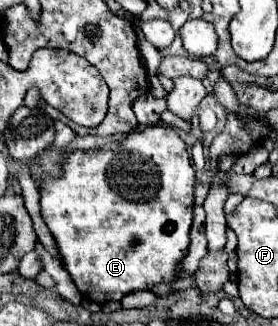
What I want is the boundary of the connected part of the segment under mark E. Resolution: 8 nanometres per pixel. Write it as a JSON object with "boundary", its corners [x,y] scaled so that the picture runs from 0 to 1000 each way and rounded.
{"boundary":[[[554,383],[554,390],[525,390],[511,402],[468,408],[439,439],[424,439],[424,457],[324,457],[324,463],[288,463],[281,457],[281,463],[259,463],[237,482],[237,500],[223,506],[216,549],[201,549],[194,561],[158,561],[144,574],[144,635],[151,635],[151,666],[173,690],[173,702],[187,709],[201,758],[216,770],[223,819],[252,837],[252,850],[259,850],[266,874],[281,880],[281,893],[317,923],[338,923],[338,929],[367,936],[367,929],[388,929],[388,923],[432,923],[446,905],[504,893],[504,887],[540,887],[547,874],[640,862],[655,850],[655,831],[647,831],[655,794],[676,782],[676,758],[683,758],[698,567],[705,567],[698,512],[683,506],[662,433],[640,420],[640,408],[626,396],[604,396],[604,390],[583,390],[583,383]]]}

